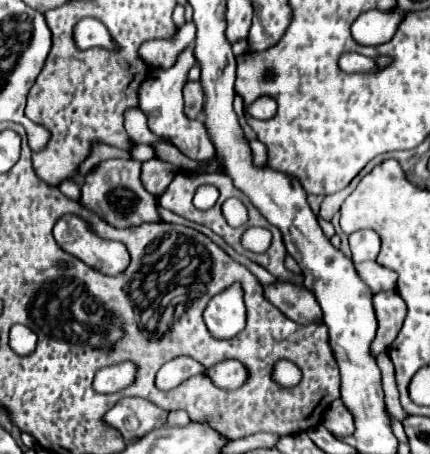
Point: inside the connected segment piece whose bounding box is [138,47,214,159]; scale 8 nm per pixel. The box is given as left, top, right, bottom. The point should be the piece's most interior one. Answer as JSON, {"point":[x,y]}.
{"point":[160,97]}

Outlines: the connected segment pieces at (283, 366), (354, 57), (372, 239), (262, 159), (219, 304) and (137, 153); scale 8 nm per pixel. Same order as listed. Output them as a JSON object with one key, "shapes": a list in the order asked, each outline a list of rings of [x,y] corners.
{"shapes":[[[[278,361],[274,365],[274,381],[281,386],[294,387],[300,383],[302,373],[292,361]]],[[[344,53],[340,57],[338,67],[342,67],[342,71],[348,71],[348,73],[368,73],[379,70],[374,59],[358,53]]],[[[362,229],[350,235],[350,249],[352,249],[352,259],[356,263],[376,259],[381,247],[380,235],[372,229]]],[[[248,139],[248,145],[250,145],[250,151],[252,151],[252,163],[256,167],[266,167],[268,165],[268,149],[264,143],[260,143],[258,139],[250,141]]],[[[234,283],[230,289],[222,291],[208,303],[204,311],[206,327],[218,339],[230,339],[244,329],[246,307],[242,301],[242,287]]],[[[136,144],[132,149],[130,149],[130,155],[132,155],[132,159],[147,161],[155,157],[155,151],[150,145]]]]}

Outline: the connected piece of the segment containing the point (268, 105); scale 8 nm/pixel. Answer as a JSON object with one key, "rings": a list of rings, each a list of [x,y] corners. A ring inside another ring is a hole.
{"rings":[[[260,97],[250,105],[244,105],[244,111],[256,119],[272,119],[276,115],[276,101],[272,97]]]}

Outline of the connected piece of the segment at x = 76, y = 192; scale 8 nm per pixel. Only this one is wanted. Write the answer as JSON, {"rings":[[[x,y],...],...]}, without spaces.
{"rings":[[[66,179],[64,183],[60,183],[60,191],[70,199],[80,199],[80,185],[74,179]]]}

